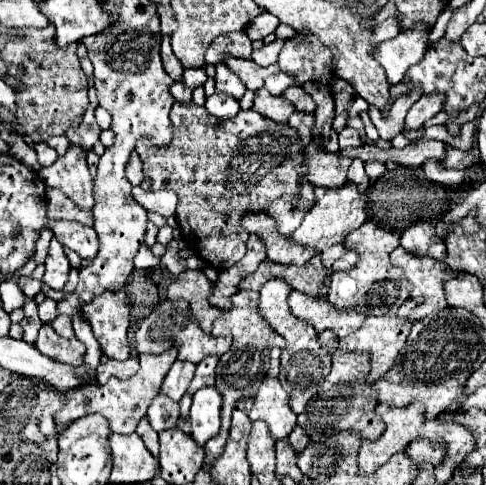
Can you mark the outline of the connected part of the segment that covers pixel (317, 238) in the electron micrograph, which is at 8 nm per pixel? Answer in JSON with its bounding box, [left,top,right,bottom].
[289,182,367,272]

